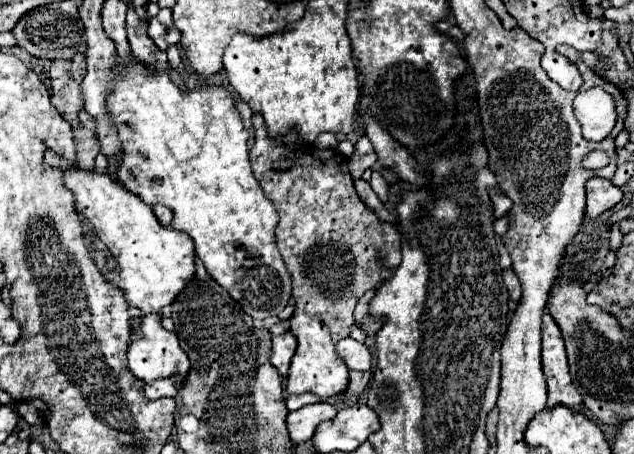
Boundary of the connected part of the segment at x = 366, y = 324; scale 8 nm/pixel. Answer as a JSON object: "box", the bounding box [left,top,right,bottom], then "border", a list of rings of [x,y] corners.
{"box":[355,291,383,339],"border":[[[367,291],[367,293],[361,297],[361,301],[357,303],[357,307],[355,307],[355,323],[365,329],[365,333],[369,335],[369,339],[373,339],[373,337],[377,335],[377,331],[381,329],[381,323],[383,323],[383,321],[375,319],[375,317],[369,313],[369,301],[371,301],[373,295],[375,295],[375,291]]]}

